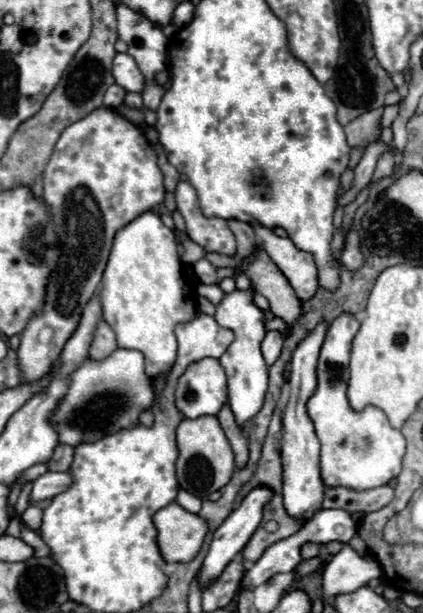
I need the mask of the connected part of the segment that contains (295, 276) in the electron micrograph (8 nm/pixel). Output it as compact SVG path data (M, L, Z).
M256 223L252 225L256 237L260 239L264 251L284 273L288 283L294 287L300 301L308 301L318 289L318 269L314 263L314 255L300 251L292 239L278 237L272 229Z

